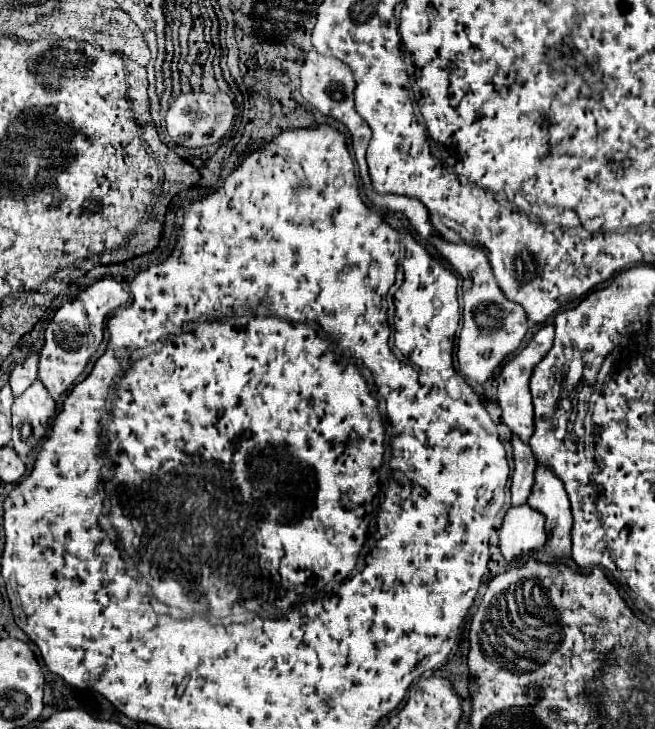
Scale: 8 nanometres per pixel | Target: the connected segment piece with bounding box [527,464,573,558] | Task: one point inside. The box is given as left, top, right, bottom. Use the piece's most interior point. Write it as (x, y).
(548, 497)

